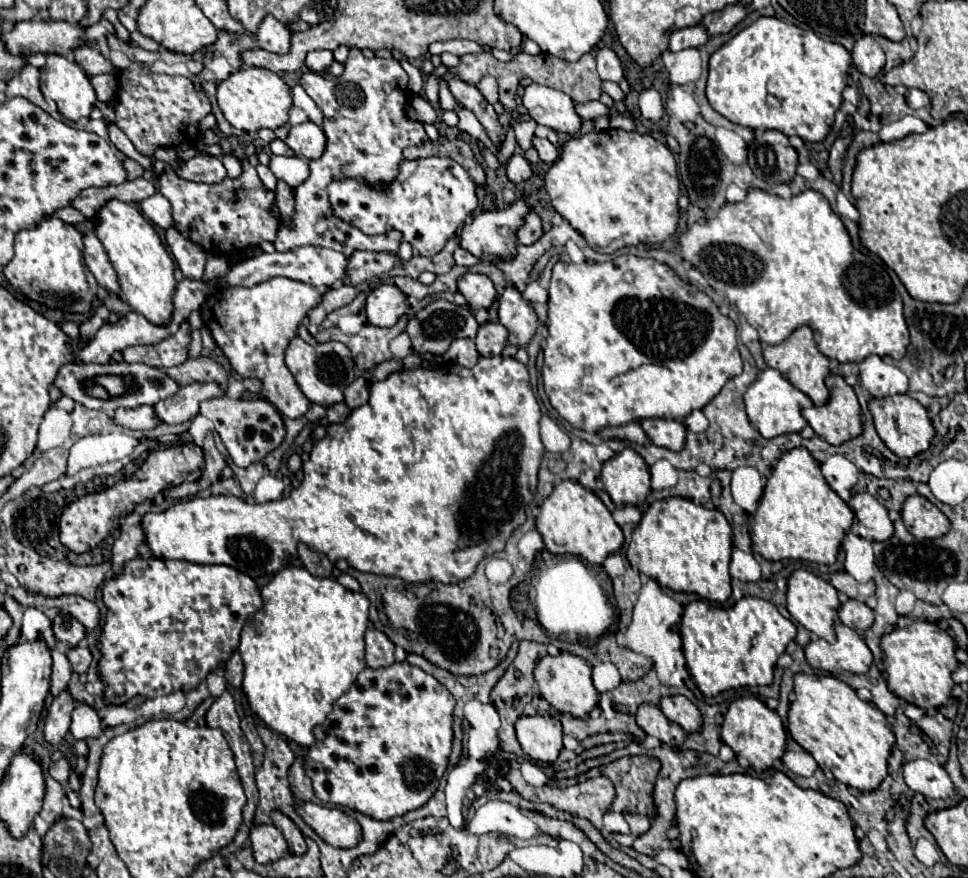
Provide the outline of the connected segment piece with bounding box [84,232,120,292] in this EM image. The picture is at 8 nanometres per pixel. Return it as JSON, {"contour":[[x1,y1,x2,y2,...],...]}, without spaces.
{"contour":[[92,232,84,234,84,260,86,260,86,266,90,268,90,272,94,274,96,282,100,286,104,286,110,292,118,292,120,290,116,272,114,272,114,268,112,268,112,264,108,260,100,240]]}

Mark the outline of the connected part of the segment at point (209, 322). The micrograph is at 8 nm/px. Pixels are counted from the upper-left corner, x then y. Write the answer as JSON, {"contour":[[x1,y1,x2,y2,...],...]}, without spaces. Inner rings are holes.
{"contour":[[272,278,252,288,228,288,208,296,200,308,206,328,212,330,216,346,230,360,232,368,242,378,256,378,262,382,262,394,286,418,300,418,306,414,310,400,298,388,294,376,284,362,284,348,296,336,298,324,306,312,320,302,320,292,304,282,290,278]]}

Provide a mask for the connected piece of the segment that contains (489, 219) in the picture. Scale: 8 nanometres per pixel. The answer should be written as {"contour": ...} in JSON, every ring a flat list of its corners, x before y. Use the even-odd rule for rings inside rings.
{"contour":[[516,200,506,210,480,212,464,224,460,232,460,246,480,260,492,256,510,258,516,254,516,228,522,224,522,216,528,212,528,200]]}

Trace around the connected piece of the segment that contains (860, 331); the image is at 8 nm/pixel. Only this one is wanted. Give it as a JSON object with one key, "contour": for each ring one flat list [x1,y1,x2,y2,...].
{"contour":[[752,188,738,204,720,208,718,218,696,222,680,236,680,256,704,274,706,286,724,290,728,300,746,316,764,344,780,344,798,326,810,326,818,350,838,362,860,362,870,354,904,358,910,344,902,314,902,298,892,286,886,264,874,254,854,250,842,220,832,212,828,200,816,190,784,200,776,194]]}

